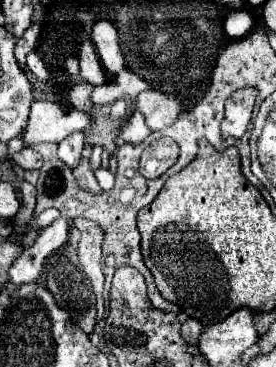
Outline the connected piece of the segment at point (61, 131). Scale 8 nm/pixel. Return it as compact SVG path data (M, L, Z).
M34 102L24 130L24 144L40 142L62 142L66 136L86 130L92 122L92 116L80 112L68 104L60 102Z

